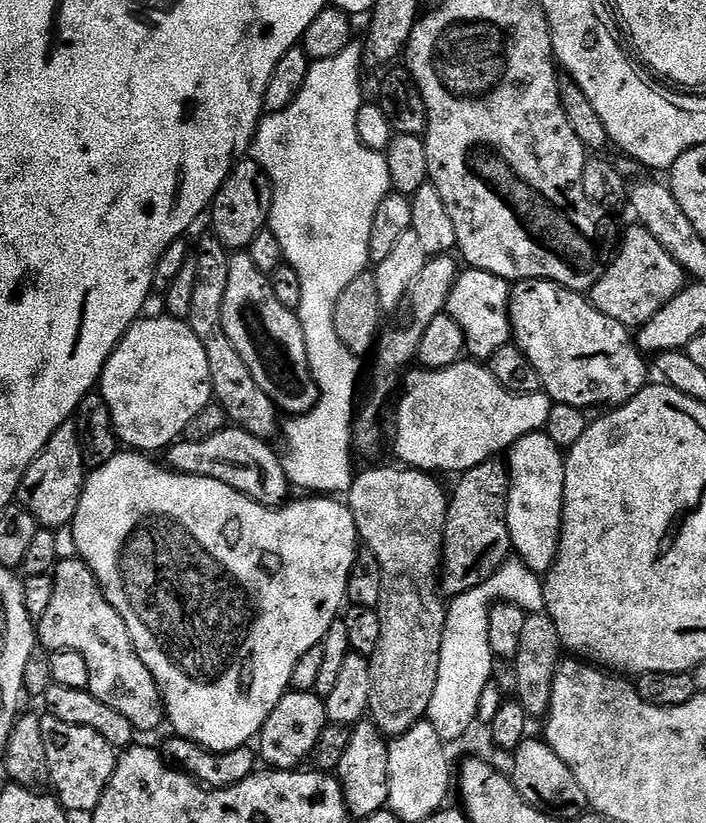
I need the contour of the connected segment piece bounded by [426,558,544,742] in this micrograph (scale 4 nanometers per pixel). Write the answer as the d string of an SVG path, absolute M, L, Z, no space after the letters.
M519 558L504 561L498 571L482 586L466 590L466 594L451 597L447 605L446 630L442 634L442 650L438 662L438 686L434 686L434 698L426 717L427 723L438 730L446 742L460 740L471 724L477 723L478 698L492 679L494 657L490 650L490 610L493 604L516 604L532 614L544 612L544 581L529 570Z

